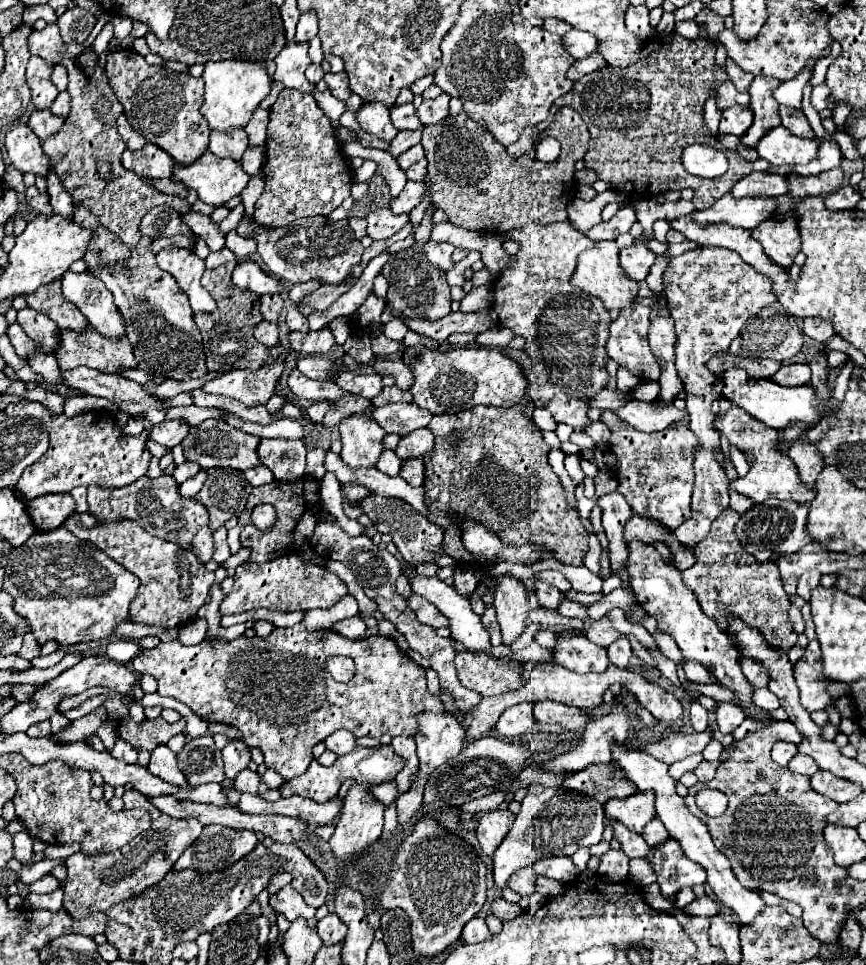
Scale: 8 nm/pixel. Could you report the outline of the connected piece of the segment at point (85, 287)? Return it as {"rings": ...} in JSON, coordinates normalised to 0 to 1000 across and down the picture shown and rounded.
{"rings":[[[79,282],[72,288],[72,305],[104,332],[104,338],[120,350],[139,352],[145,348],[143,330],[139,321],[134,321],[132,309],[115,288]]]}

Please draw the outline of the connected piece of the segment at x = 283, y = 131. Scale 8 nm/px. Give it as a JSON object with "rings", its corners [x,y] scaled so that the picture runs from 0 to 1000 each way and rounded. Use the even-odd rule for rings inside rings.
{"rings":[[[326,93],[312,112],[307,143],[307,193],[296,209],[293,226],[303,234],[330,234],[349,224],[379,224],[402,203],[409,191],[395,153],[388,147],[381,122],[358,97]]]}

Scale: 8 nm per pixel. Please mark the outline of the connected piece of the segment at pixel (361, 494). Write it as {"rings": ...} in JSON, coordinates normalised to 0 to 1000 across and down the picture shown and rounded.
{"rings":[[[397,502],[397,512],[402,514],[402,518],[404,520],[409,520],[409,522],[413,522],[413,520],[418,520],[427,510],[425,508],[420,508],[420,504],[411,504],[411,502]]]}

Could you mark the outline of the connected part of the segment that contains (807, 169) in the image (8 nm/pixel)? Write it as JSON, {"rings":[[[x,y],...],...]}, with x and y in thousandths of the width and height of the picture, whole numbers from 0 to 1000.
{"rings":[[[954,145],[954,147],[947,147],[945,162],[935,170],[917,172],[915,178],[926,180],[926,182],[938,182],[938,180],[947,180],[952,176],[961,176],[961,174],[965,174],[970,170],[972,170],[972,155],[970,155],[970,151],[963,145]]]}

